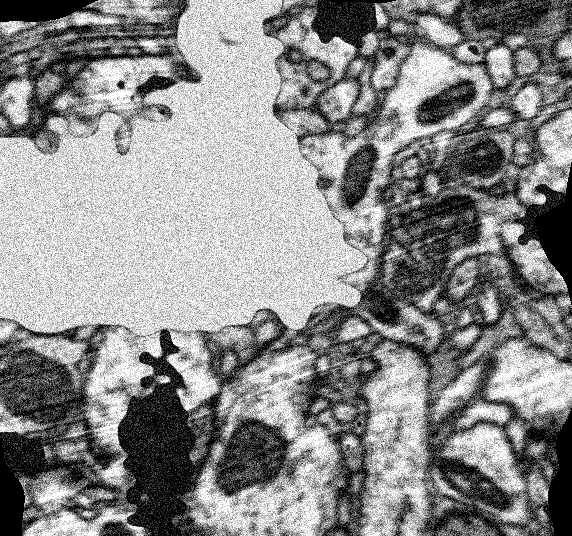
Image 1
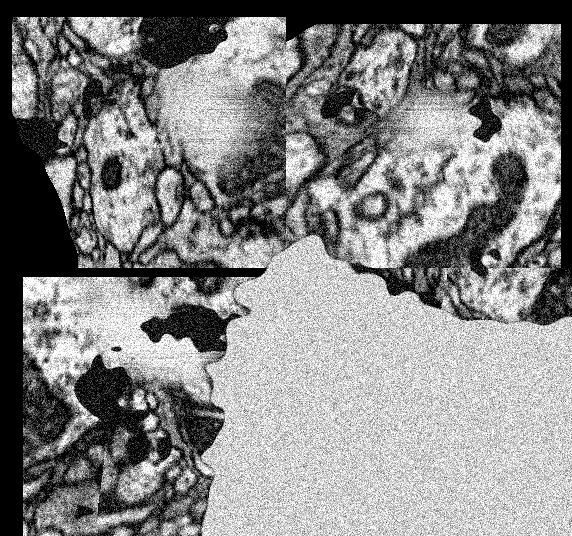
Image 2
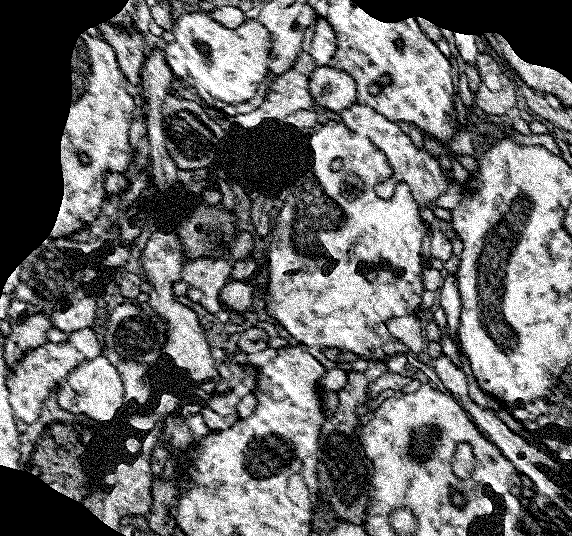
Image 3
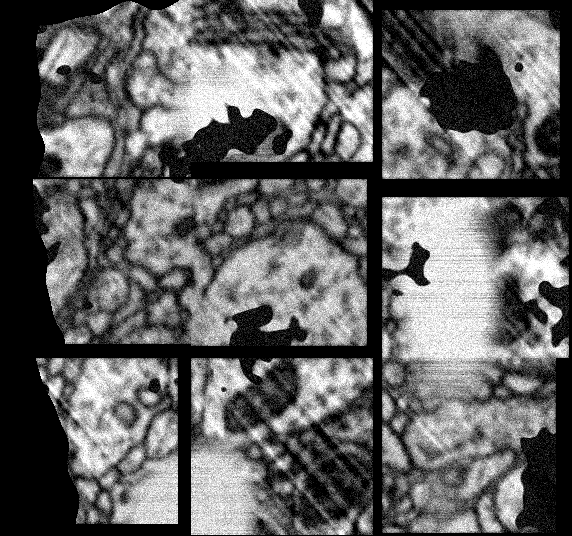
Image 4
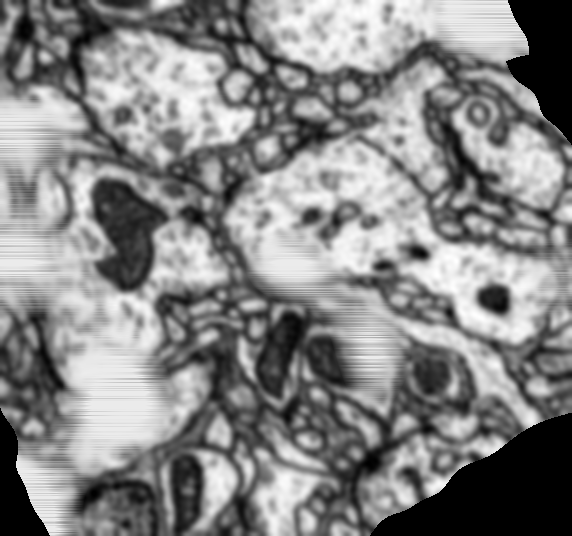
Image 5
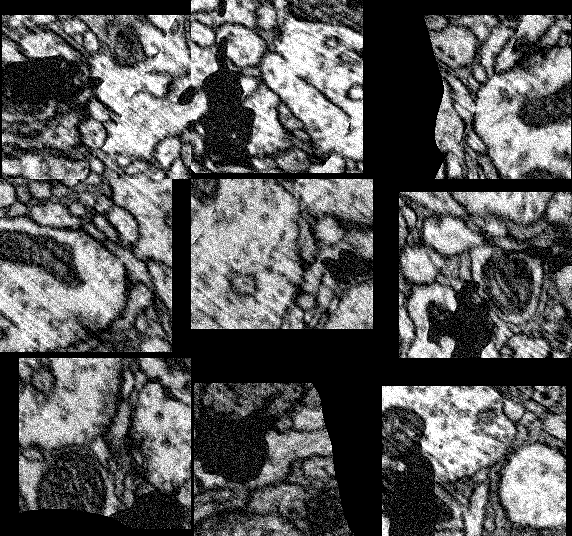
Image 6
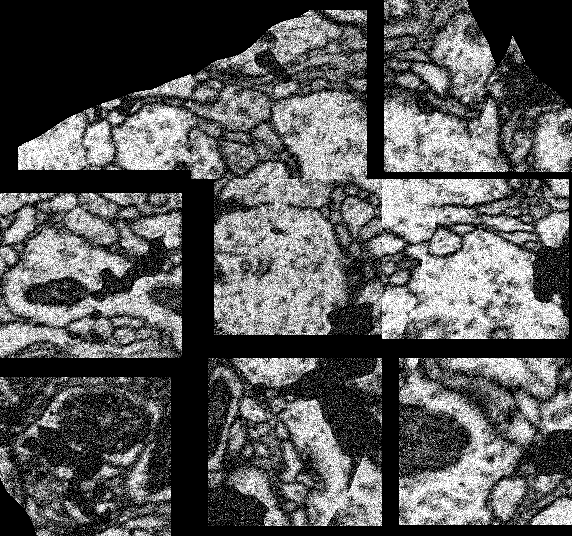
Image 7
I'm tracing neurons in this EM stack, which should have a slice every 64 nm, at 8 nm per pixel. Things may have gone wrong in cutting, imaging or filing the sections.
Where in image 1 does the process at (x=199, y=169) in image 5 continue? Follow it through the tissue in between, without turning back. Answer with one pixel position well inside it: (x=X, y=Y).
(x=240, y=340)

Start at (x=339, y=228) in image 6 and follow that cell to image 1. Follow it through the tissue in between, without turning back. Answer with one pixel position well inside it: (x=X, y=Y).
(x=266, y=333)

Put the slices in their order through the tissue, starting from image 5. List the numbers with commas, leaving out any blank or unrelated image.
5, 7, 1, 4, 6, 3, 2

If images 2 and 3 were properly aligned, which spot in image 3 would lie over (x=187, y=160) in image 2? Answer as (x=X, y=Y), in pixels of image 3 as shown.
(x=338, y=127)

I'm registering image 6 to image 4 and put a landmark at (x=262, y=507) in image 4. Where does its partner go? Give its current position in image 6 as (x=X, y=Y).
(x=531, y=322)

